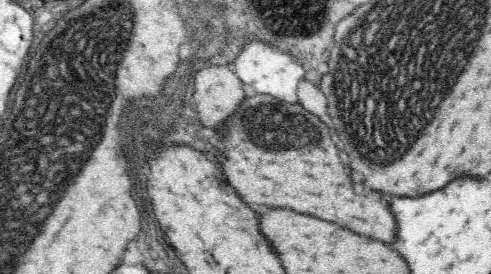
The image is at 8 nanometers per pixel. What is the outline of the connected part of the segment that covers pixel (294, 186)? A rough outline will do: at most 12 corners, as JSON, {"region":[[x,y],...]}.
{"region":[[247,93],[219,135],[245,203],[389,243],[397,221],[299,101]]}

